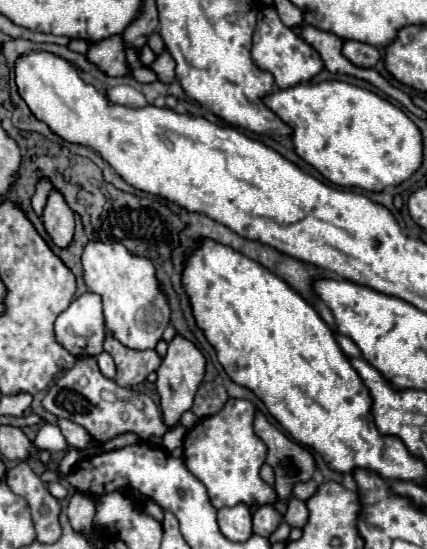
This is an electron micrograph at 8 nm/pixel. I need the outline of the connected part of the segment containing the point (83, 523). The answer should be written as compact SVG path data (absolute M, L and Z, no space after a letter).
M76 491L76 493L70 497L70 505L68 505L68 519L70 519L70 525L72 525L76 531L90 533L94 513L96 513L94 499L92 499L92 497L88 497L86 493Z

